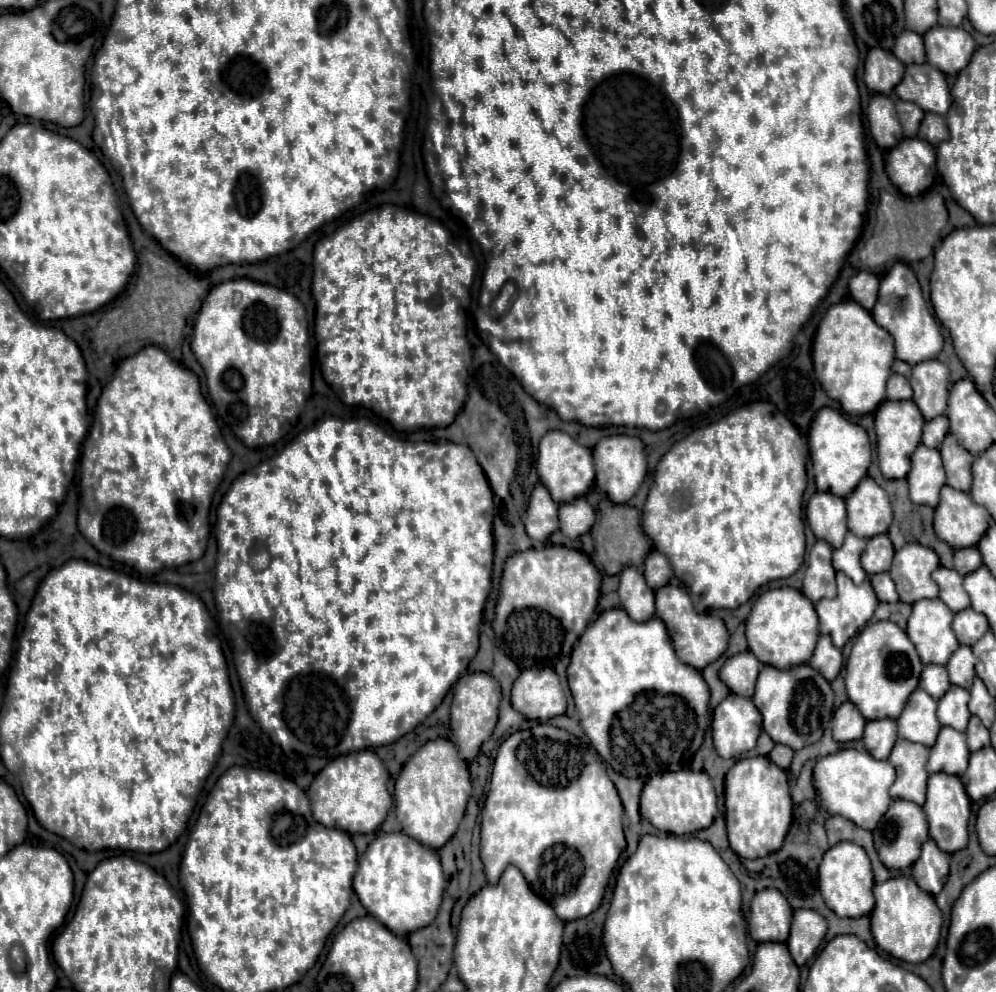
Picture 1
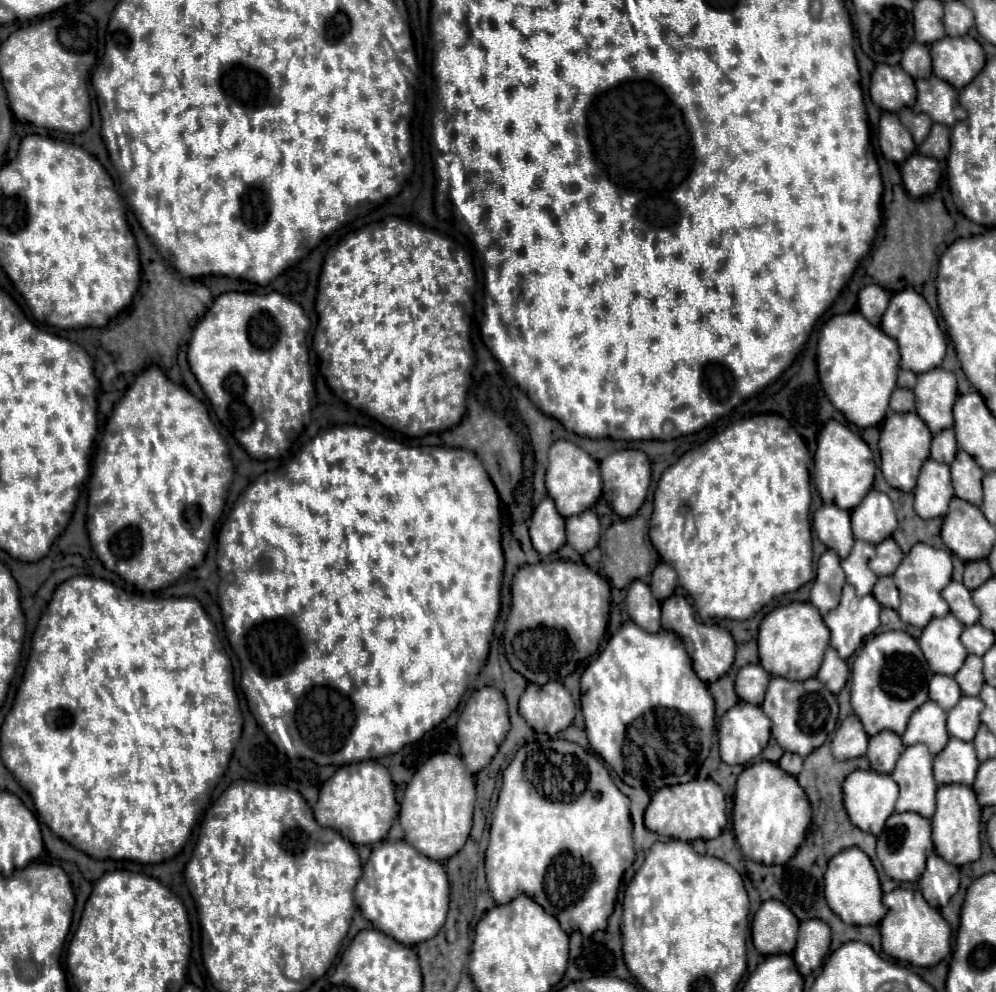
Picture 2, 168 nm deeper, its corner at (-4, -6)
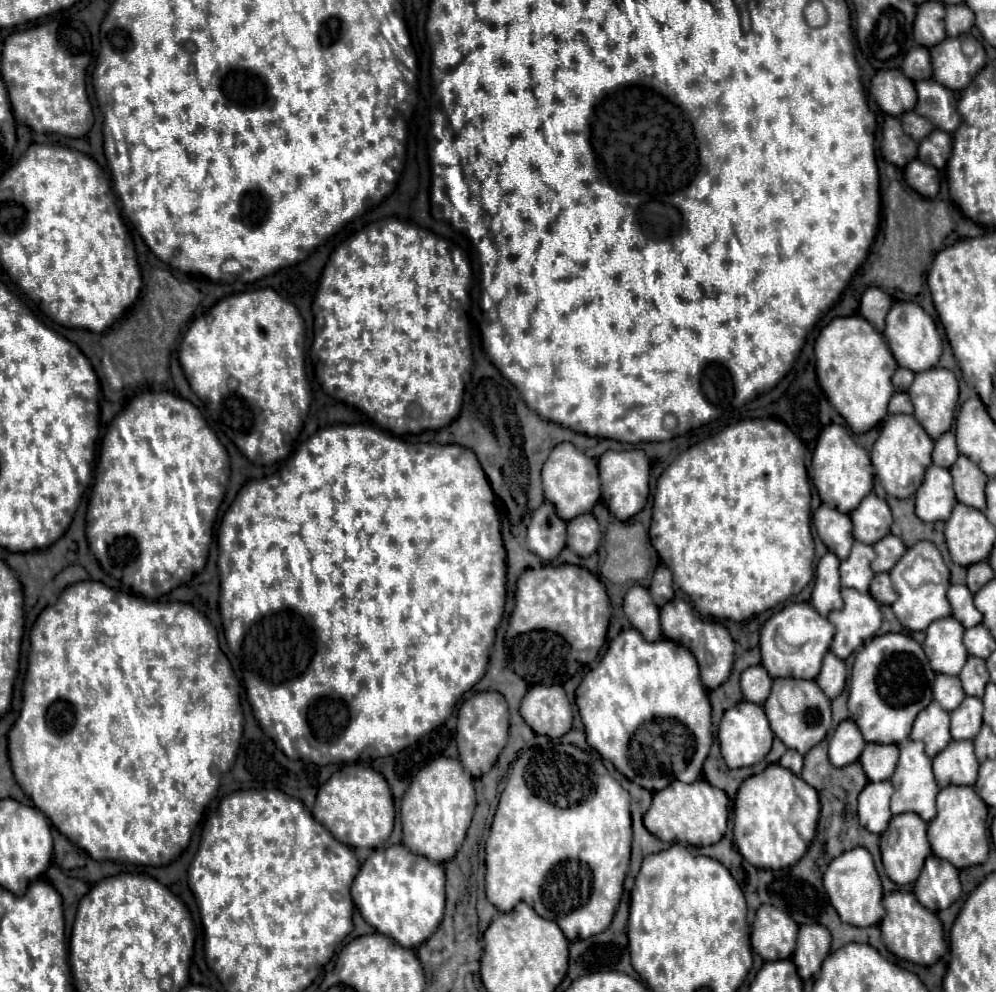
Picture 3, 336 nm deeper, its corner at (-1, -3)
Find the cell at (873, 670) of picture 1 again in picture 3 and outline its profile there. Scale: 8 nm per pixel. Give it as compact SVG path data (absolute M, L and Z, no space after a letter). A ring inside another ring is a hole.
M885 633L869 639L855 655L849 687L849 713L865 741L899 743L907 739L917 713L933 699L933 679L935 671L929 667L923 647L909 635Z

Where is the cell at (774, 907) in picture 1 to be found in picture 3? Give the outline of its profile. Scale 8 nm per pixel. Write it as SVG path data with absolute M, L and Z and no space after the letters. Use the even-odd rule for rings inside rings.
M761 905L751 927L751 947L765 961L787 959L793 955L799 925L781 909Z

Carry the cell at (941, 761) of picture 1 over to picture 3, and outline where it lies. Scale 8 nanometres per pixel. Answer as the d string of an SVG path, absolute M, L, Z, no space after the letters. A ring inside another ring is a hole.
M951 741L937 757L933 757L933 773L939 787L973 785L979 761L973 753L973 741Z

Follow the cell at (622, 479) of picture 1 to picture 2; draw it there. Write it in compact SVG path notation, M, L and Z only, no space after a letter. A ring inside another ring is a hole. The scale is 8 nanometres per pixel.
M618 450L600 462L600 470L602 470L602 480L604 480L604 500L612 506L612 510L618 516L622 518L634 516L644 504L648 486L650 486L648 456L640 450Z

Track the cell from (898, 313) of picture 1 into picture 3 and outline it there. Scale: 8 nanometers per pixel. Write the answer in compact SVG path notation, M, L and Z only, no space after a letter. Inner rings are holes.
M913 301L893 303L893 309L889 309L889 317L887 317L883 335L887 339L887 345L897 361L897 365L911 369L913 373L935 367L939 357L941 357L941 337L939 337L937 325L929 317L929 313L925 313L923 307L913 303Z

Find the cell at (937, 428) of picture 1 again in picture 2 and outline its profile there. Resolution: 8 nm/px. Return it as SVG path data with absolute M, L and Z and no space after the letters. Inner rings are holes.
M946 428L944 432L938 432L932 440L932 452L930 456L936 460L936 462L944 462L944 464L950 464L956 456L956 436L954 436L954 430L952 428Z

